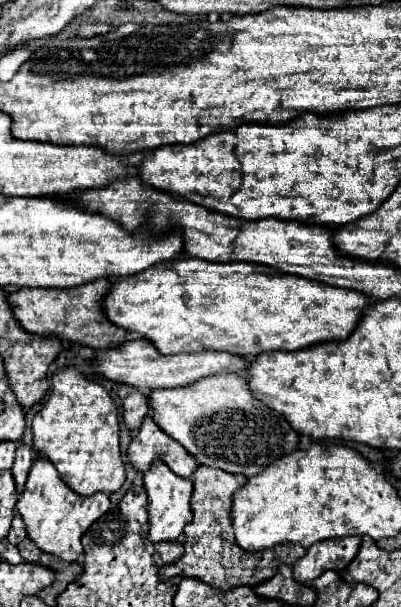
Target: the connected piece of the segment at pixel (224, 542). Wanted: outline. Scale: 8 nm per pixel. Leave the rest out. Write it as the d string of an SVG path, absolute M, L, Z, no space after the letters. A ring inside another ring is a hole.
M199 466L193 472L193 498L191 498L191 510L193 520L185 526L185 538L183 538L183 556L179 562L171 566L163 566L159 570L159 578L163 582L181 576L181 578L197 578L213 588L219 590L231 590L239 586L257 586L259 582L265 582L267 578L275 576L275 570L279 570L281 564L293 564L305 554L305 548L299 544L281 544L263 552L245 552L235 544L233 538L233 526L231 526L231 498L233 492L245 486L247 478L243 474L227 474L219 468Z

